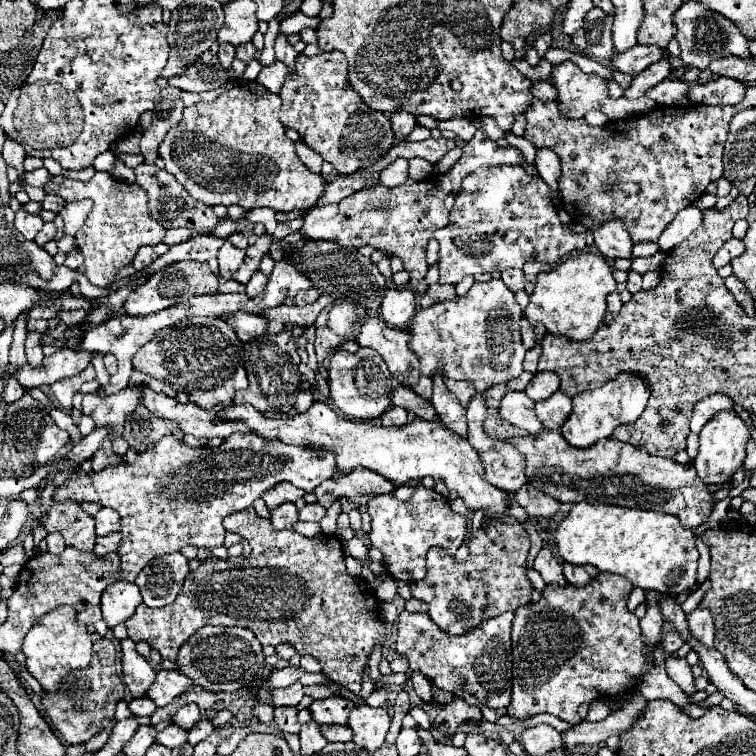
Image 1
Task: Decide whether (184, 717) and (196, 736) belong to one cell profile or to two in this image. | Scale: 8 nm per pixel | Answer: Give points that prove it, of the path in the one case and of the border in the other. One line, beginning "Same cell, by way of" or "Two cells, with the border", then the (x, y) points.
Two cells, with the border (188, 730), (193, 729), (194, 725), (196, 725), (196, 723), (198, 723), (198, 721), (200, 721), (200, 719), (205, 714)

